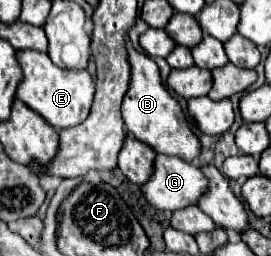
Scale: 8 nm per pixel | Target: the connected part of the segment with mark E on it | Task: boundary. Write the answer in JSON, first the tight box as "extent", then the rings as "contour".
{"extent":[17,51,95,129],"contour":[[[17,51],[19,65],[23,69],[23,81],[19,83],[17,97],[37,111],[51,127],[55,129],[69,129],[79,123],[83,123],[89,117],[91,105],[93,105],[93,93],[95,93],[95,83],[87,71],[71,71],[71,69],[61,69],[57,67],[47,53],[37,53],[37,51]]]}

